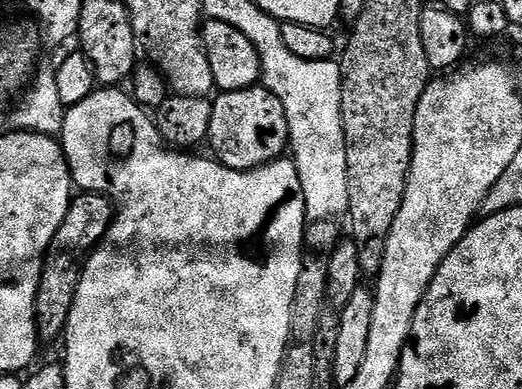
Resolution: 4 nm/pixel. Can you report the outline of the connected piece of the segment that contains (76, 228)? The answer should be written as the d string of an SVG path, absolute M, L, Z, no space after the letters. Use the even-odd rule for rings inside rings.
M81 191L69 202L69 210L51 239L45 259L41 262L39 291L35 299L37 336L42 342L53 341L68 330L71 303L75 303L77 284L81 278L83 262L100 245L109 224L115 220L115 205L104 193Z

